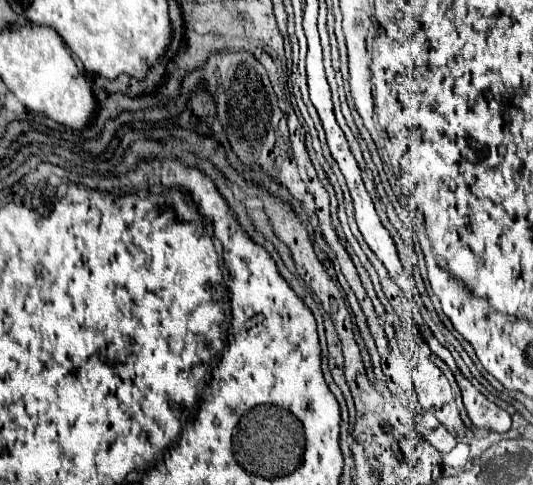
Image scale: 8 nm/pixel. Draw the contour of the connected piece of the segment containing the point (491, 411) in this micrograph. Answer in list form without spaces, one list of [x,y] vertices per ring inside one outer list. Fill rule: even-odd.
[[[424,331],[424,339],[426,339],[428,347],[430,347],[436,355],[440,355],[440,357],[448,363],[448,367],[452,369],[452,373],[454,373],[454,377],[456,377],[456,381],[458,381],[458,387],[460,387],[460,391],[462,391],[464,407],[466,407],[468,417],[472,419],[472,423],[474,423],[478,429],[488,429],[488,431],[496,431],[496,433],[508,433],[510,427],[512,427],[510,415],[508,415],[504,409],[496,407],[492,401],[488,401],[488,399],[460,373],[460,369],[458,369],[456,361],[452,359],[450,351],[444,349],[444,347],[436,341],[436,337],[434,337],[430,331]]]

